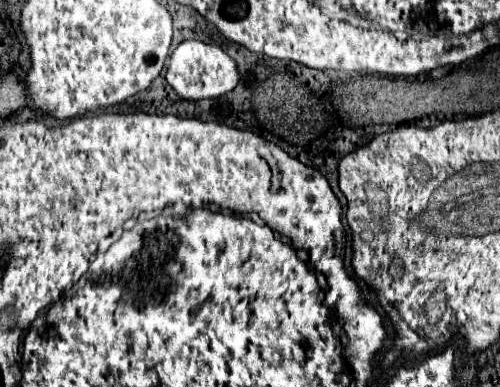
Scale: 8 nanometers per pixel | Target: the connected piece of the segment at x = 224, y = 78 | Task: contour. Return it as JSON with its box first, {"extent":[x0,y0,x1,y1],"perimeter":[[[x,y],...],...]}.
{"extent":[166,39,240,101],"perimeter":[[[194,39],[194,41],[180,43],[176,51],[170,55],[166,81],[182,99],[198,101],[198,99],[214,99],[232,91],[240,81],[240,73],[238,73],[236,61],[228,53],[224,53],[220,47]]]}

